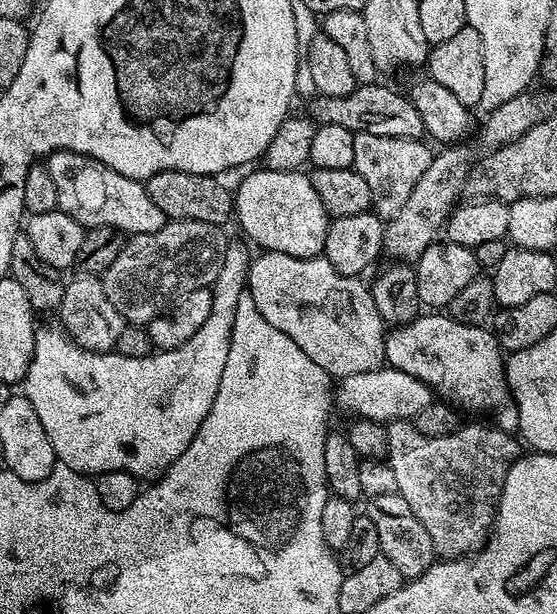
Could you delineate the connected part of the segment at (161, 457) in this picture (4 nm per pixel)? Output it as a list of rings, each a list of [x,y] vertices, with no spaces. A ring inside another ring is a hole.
[[[231,241],[227,245],[224,252],[224,264],[220,268],[220,276],[216,276],[212,287],[212,312],[208,312],[208,320],[204,320],[204,325],[196,331],[196,336],[192,336],[192,340],[180,344],[180,348],[159,350],[148,353],[142,358],[137,358],[136,356],[124,356],[115,352],[83,350],[58,324],[46,326],[43,330],[42,327],[35,329],[32,360],[28,364],[26,377],[20,383],[20,389],[28,400],[28,404],[32,404],[32,408],[36,408],[36,416],[40,416],[40,424],[44,424],[44,432],[48,432],[48,440],[52,440],[54,457],[61,465],[87,476],[97,476],[109,470],[126,470],[139,480],[145,480],[145,478],[150,478],[146,480],[157,480],[182,455],[184,448],[188,448],[188,444],[192,444],[204,416],[208,416],[208,412],[212,408],[212,400],[216,400],[216,392],[220,388],[220,376],[224,376],[224,364],[228,360],[228,348],[232,344],[232,324],[236,324],[236,304],[240,304],[240,300],[248,290],[246,277],[250,271],[252,254],[246,251],[247,243],[242,242]]]

